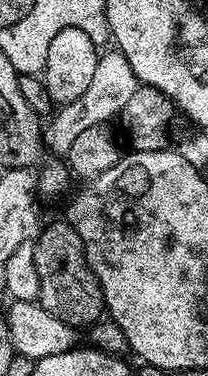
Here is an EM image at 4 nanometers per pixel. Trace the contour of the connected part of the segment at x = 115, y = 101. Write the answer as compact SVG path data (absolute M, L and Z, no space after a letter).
M117 50L103 51L96 62L96 70L92 73L92 83L86 87L84 94L80 94L80 98L76 98L72 102L61 105L57 109L58 113L55 111L49 117L51 120L45 121L42 130L45 151L47 153L55 152L60 156L58 158L65 157L72 142L84 130L101 124L109 125L113 116L114 119L121 117L124 106L128 103L128 98L132 98L132 94L136 94L139 86L136 74L132 70L132 66L128 66L128 58L124 58L122 52Z

